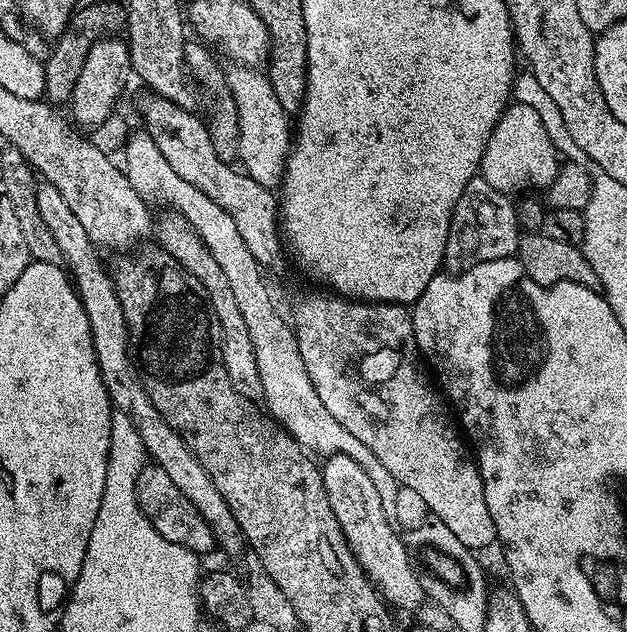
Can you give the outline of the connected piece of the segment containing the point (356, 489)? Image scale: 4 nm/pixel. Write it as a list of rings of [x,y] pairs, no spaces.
[[[334,453],[325,461],[328,462],[323,462],[322,472],[326,495],[330,499],[334,515],[338,515],[338,523],[346,535],[348,546],[352,548],[352,554],[389,606],[397,605],[400,609],[418,608],[426,601],[425,582],[412,566],[405,538],[398,532],[395,524],[388,521],[382,507],[382,498],[378,495],[374,482],[370,480],[370,475],[366,475],[366,471],[358,463],[354,463],[350,455]]]

